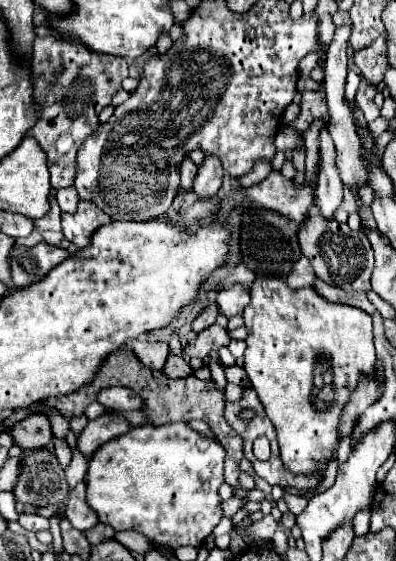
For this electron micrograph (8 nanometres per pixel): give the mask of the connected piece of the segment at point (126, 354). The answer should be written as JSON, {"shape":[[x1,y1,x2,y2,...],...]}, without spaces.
{"shape":[[120,349,114,355,110,355,110,359,104,363,102,371,98,371,98,379,94,379,94,381,96,383,92,383,92,389,104,389,108,385,126,385,132,391,136,391,138,395,142,395,148,411,156,415,156,425,166,425,166,423,176,423,176,421,190,423,192,419,206,421,210,425,212,433,216,437,220,437,220,443,226,449,226,461,224,461,226,483,232,487,238,485,238,477,240,477,238,465,244,457,242,437,228,427,228,423,224,419,224,405,226,405,224,389,218,389,214,381,200,381,194,375,188,375,184,379,168,379,162,371,156,371,156,377,154,377,154,373,150,369,142,367,142,363,138,361,138,357,134,355,132,349]]}

